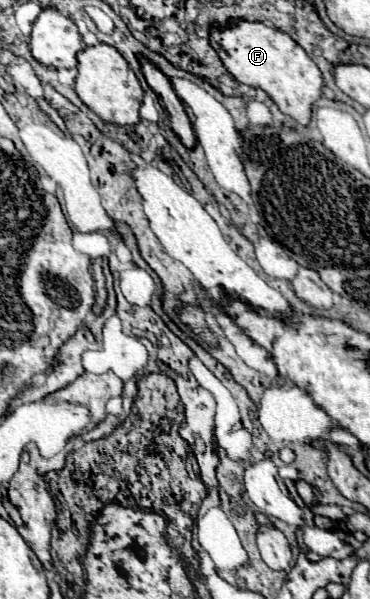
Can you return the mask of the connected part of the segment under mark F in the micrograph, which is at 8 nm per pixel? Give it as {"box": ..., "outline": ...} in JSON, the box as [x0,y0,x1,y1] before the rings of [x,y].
{"box":[210,20,324,126],"outline":[[[232,20],[230,28],[212,30],[210,44],[222,58],[226,70],[238,82],[262,88],[286,116],[294,118],[302,126],[310,124],[312,104],[324,92],[324,78],[310,56],[288,34],[268,28],[262,22]]]}

